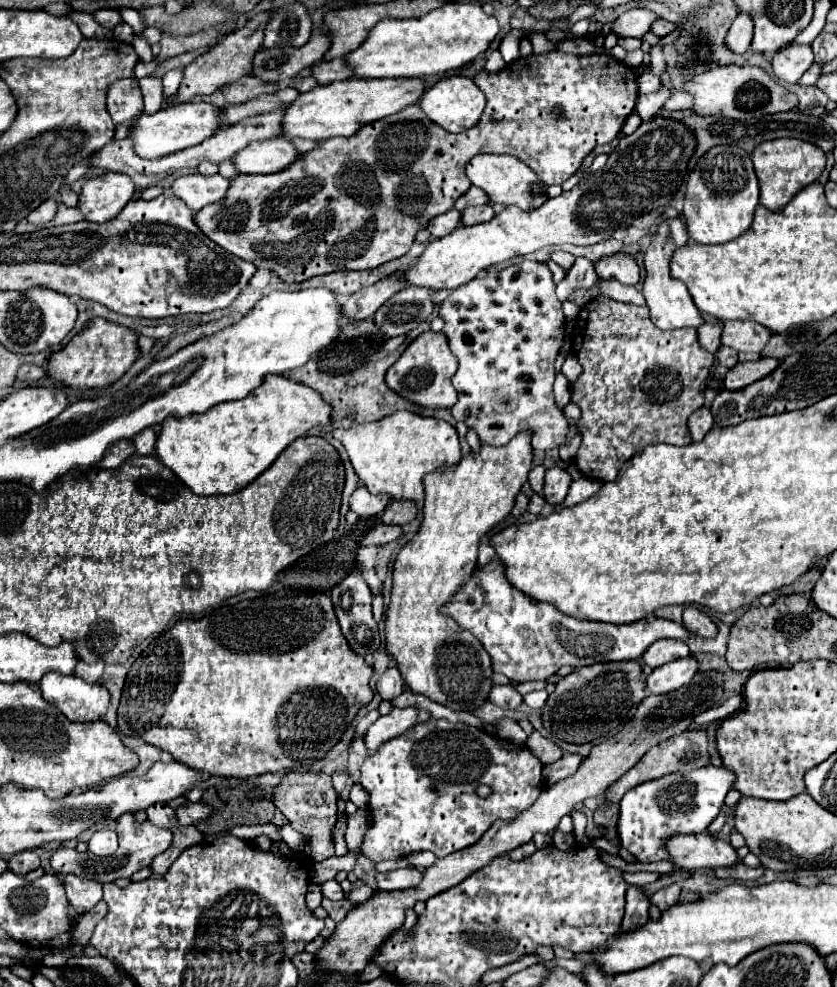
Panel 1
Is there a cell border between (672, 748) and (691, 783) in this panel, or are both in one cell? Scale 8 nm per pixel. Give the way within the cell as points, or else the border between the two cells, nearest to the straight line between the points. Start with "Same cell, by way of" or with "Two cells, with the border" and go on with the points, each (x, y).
Two cells, with the border (619, 804), (621, 799), (627, 794), (627, 791), (639, 786), (641, 783), (651, 782), (653, 779), (660, 779), (670, 774), (687, 774), (709, 764)

